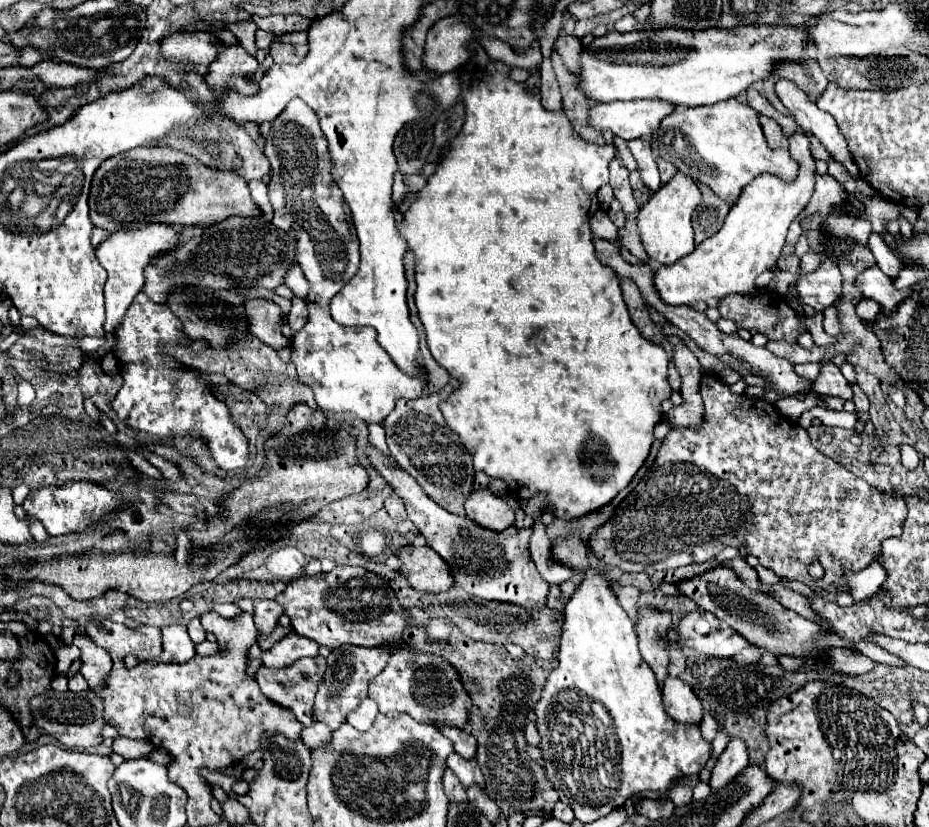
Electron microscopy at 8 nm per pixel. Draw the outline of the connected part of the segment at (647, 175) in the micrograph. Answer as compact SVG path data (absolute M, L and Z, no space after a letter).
M634 139L628 143L636 163L638 163L638 173L642 183L650 189L650 193L656 193L656 189L662 185L660 183L660 175L658 175L658 167L654 161L654 155L650 151L650 143L642 143L640 139Z

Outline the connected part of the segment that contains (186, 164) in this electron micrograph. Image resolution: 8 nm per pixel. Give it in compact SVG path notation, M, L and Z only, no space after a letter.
M136 147L128 153L106 159L94 173L88 205L92 223L110 233L144 229L150 223L208 227L230 215L262 215L250 197L244 177L232 171L212 169L196 157L172 147Z

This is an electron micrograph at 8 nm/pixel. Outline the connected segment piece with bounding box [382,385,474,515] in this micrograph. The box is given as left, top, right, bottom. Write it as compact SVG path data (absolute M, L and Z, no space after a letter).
M446 385L438 393L424 393L414 401L402 399L382 421L382 427L386 431L390 457L418 481L418 485L434 503L454 515L464 515L464 501L472 493L474 485L474 467L470 453L460 443L458 435L446 425L440 411L440 401L450 393L452 385Z

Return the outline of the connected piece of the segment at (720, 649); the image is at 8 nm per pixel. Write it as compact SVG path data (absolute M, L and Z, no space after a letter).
M706 611L688 613L674 631L668 633L670 643L692 647L698 653L714 657L732 657L752 645L732 631L724 621Z

